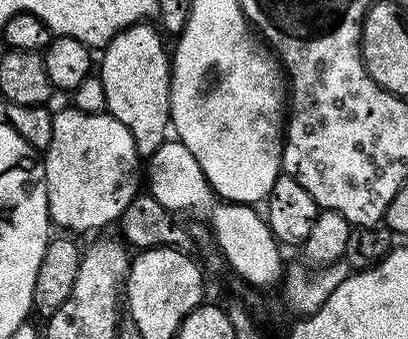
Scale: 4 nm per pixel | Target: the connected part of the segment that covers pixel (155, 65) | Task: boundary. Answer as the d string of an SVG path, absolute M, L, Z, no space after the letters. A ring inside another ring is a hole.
M155 24L131 25L109 45L103 46L104 58L98 61L102 91L106 91L107 112L126 126L130 135L134 135L134 147L141 159L152 157L170 133L172 62L169 50L164 50L163 39L161 30Z

